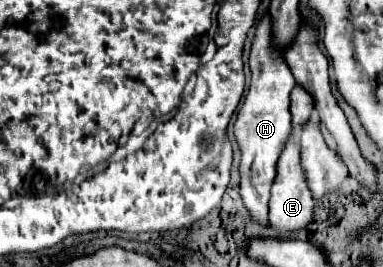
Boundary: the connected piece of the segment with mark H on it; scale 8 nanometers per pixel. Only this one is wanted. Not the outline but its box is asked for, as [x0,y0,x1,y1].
[233,16,295,226]

